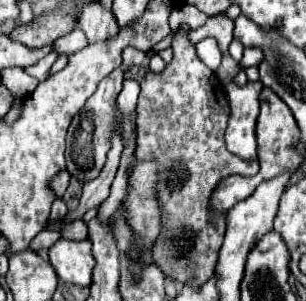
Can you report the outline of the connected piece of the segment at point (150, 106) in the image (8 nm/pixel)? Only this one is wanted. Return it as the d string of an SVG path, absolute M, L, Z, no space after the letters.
M186 24L174 32L174 60L164 72L148 72L142 78L142 92L136 108L136 160L156 160L160 168L158 196L164 208L164 232L152 254L160 270L178 282L188 280L188 276L208 280L216 268L226 224L224 218L212 224L208 222L208 200L220 178L230 174L254 176L260 168L256 158L240 160L226 150L224 132L230 108L224 96L224 86L216 74L200 62L194 44L188 40L188 32L190 26Z

